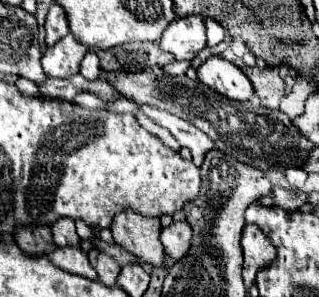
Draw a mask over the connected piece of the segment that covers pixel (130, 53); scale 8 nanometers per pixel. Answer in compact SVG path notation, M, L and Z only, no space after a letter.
M157 42L121 44L121 46L115 46L115 48L109 48L109 50L99 50L97 56L101 60L101 68L105 68L105 70L143 70L145 66L165 66L165 64L175 60L173 54L161 50Z

